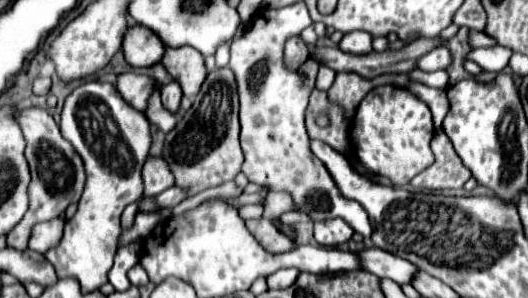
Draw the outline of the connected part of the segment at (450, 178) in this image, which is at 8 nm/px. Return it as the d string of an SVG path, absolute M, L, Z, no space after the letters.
M438 131L432 139L432 151L436 161L424 169L416 179L412 179L412 185L416 189L460 189L470 179L470 169L464 167L462 159L456 155L450 139L444 131Z

